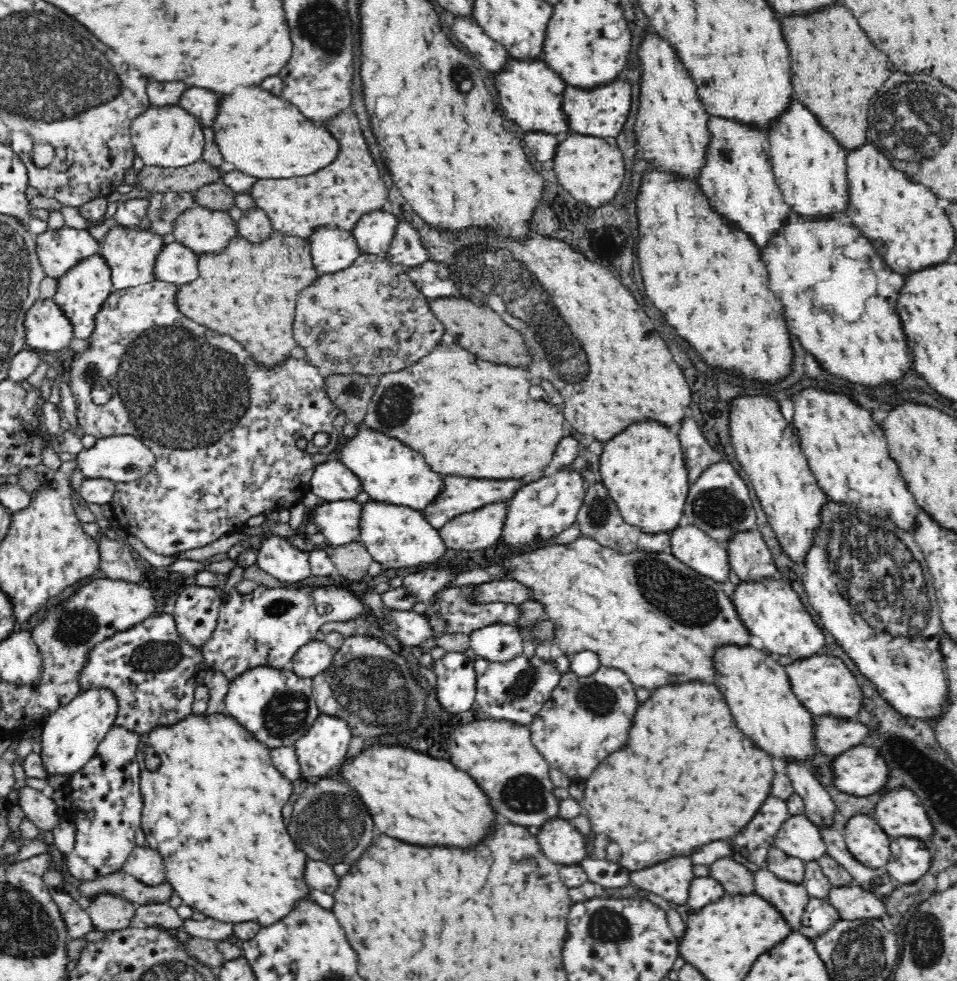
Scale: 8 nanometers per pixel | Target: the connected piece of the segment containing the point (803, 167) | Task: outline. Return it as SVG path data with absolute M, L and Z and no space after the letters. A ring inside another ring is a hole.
M794 96L784 112L774 116L768 124L769 150L771 164L778 186L785 197L785 201L792 211L806 216L819 216L819 214L835 214L843 217L847 208L846 164L845 157L848 153L846 146L836 140L824 124Z

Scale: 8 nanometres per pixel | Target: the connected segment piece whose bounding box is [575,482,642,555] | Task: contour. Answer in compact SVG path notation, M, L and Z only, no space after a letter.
M603 482L586 485L582 506L580 506L575 524L578 524L580 537L592 539L603 547L618 551L620 554L629 555L639 550L639 538L642 532L638 528L630 526L621 515L619 506L610 496L607 486Z

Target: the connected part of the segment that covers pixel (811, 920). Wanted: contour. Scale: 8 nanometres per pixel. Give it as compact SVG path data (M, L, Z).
M811 898L810 904L806 907L804 920L800 934L814 940L825 935L837 922L843 920L839 910L824 900Z

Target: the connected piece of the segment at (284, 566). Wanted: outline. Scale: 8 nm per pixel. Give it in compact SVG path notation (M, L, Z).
M278 535L268 536L257 551L257 565L280 582L300 586L311 574L309 550L292 547Z

